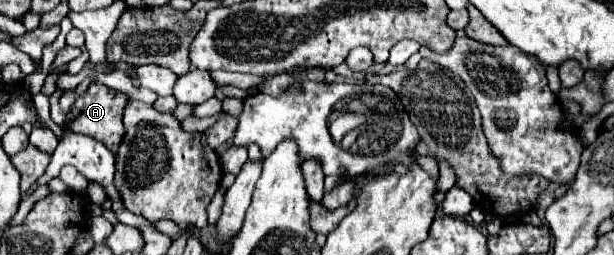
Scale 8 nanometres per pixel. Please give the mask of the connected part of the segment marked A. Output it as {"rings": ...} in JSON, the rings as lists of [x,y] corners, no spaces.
{"rings":[[[102,83],[94,85],[94,89],[86,89],[70,107],[70,113],[66,115],[66,129],[72,133],[82,133],[88,137],[98,139],[100,143],[104,143],[112,153],[118,151],[120,141],[124,137],[124,125],[122,125],[122,113],[126,109],[128,103],[128,93],[110,89]]]}

